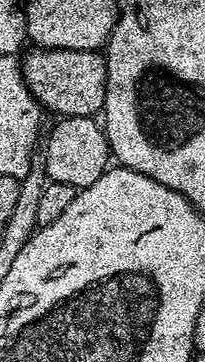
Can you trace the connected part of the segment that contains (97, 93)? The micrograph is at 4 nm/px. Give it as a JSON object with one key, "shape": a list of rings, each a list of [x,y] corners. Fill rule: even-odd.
{"shape":[[[31,49],[21,63],[22,75],[34,99],[43,109],[65,117],[95,117],[103,111],[108,85],[107,57],[98,50]]]}

